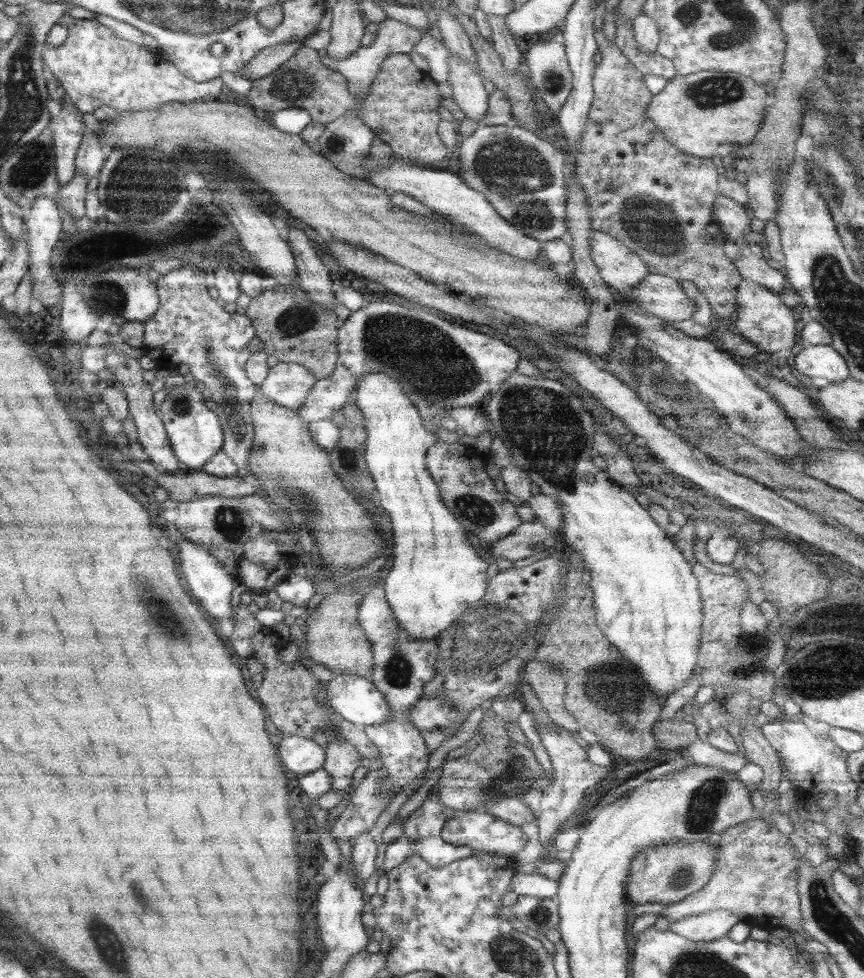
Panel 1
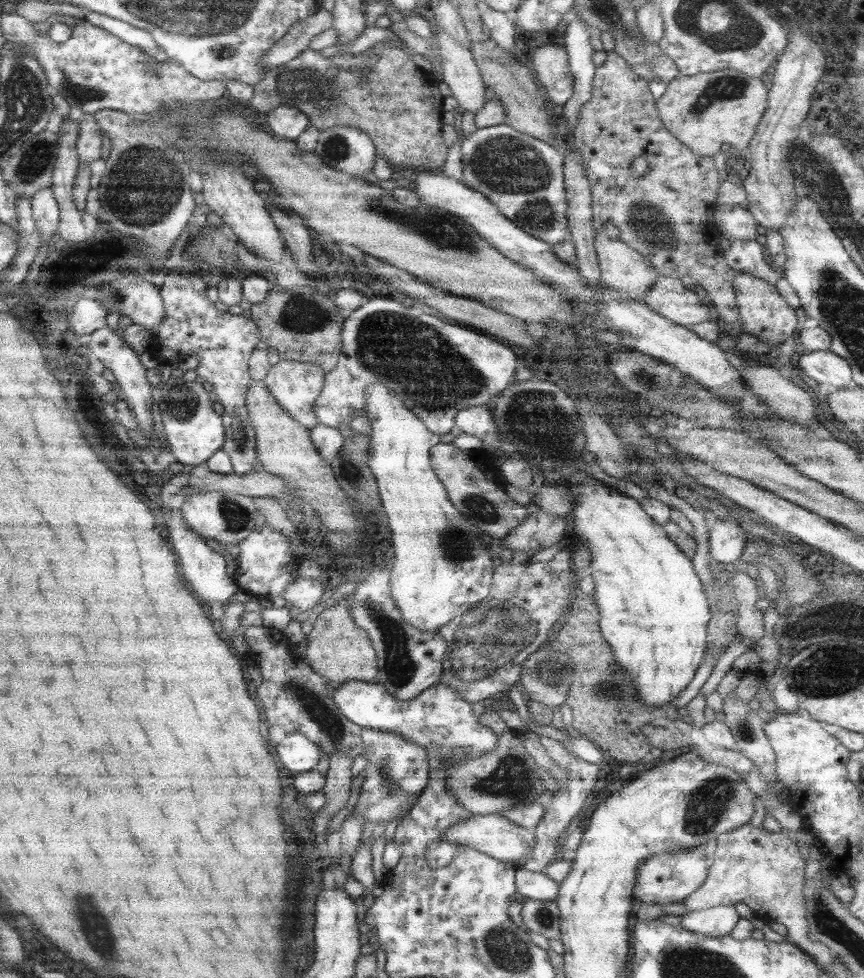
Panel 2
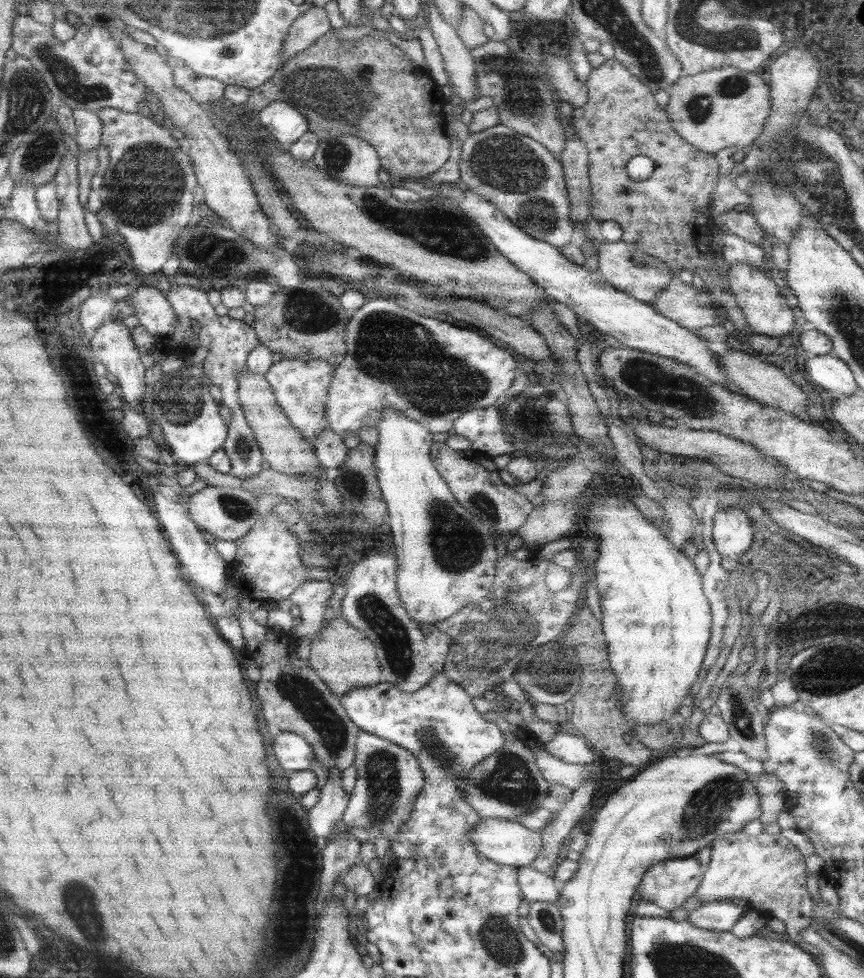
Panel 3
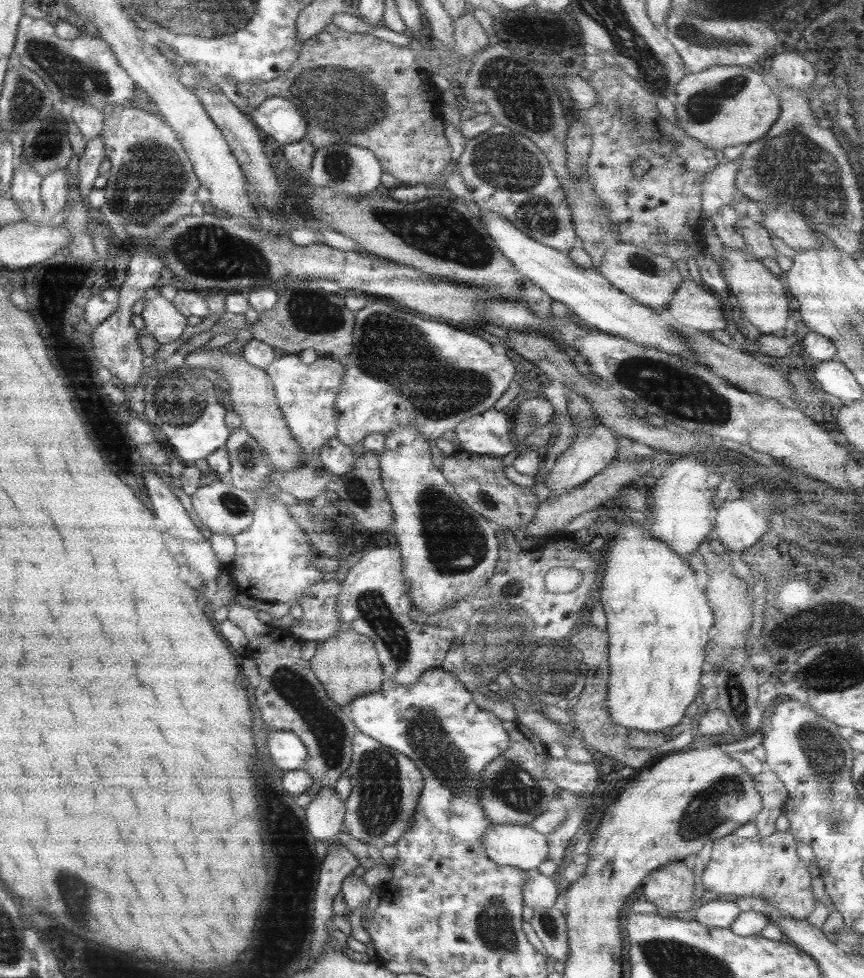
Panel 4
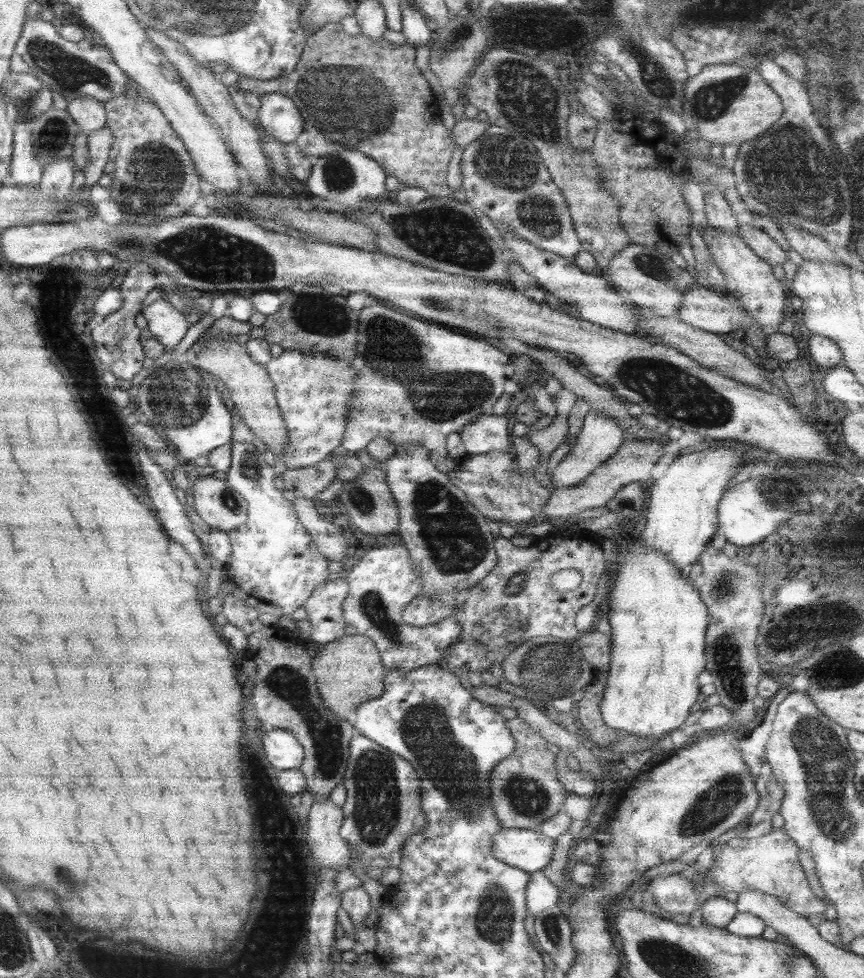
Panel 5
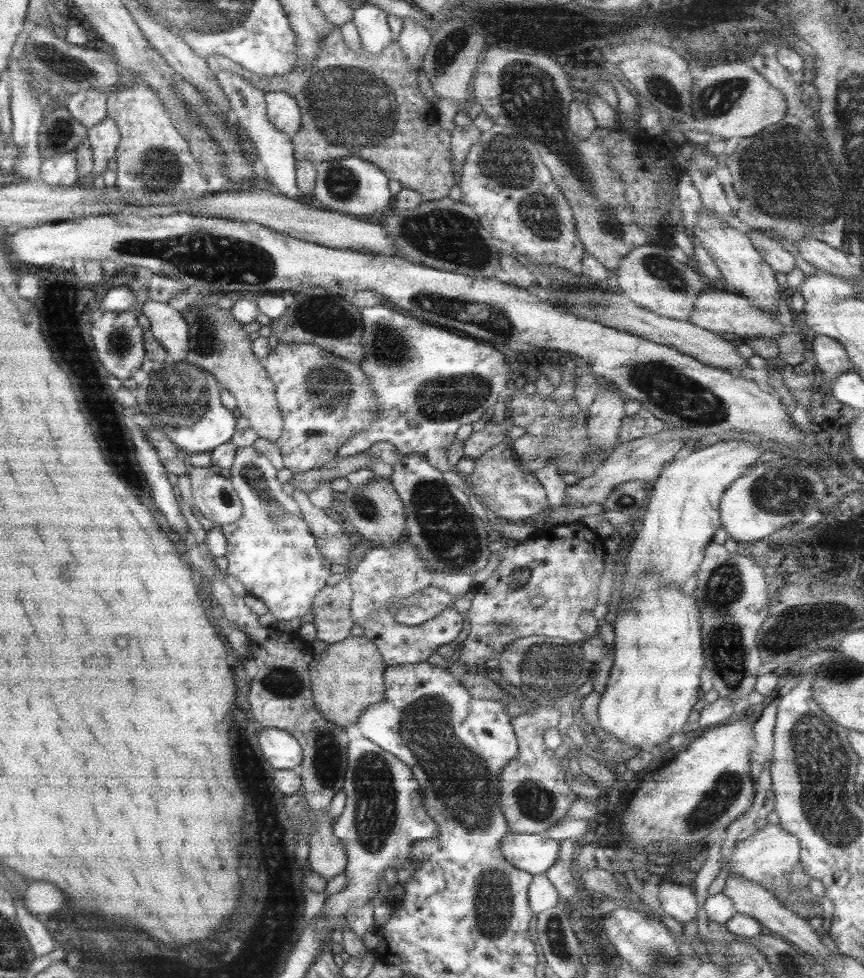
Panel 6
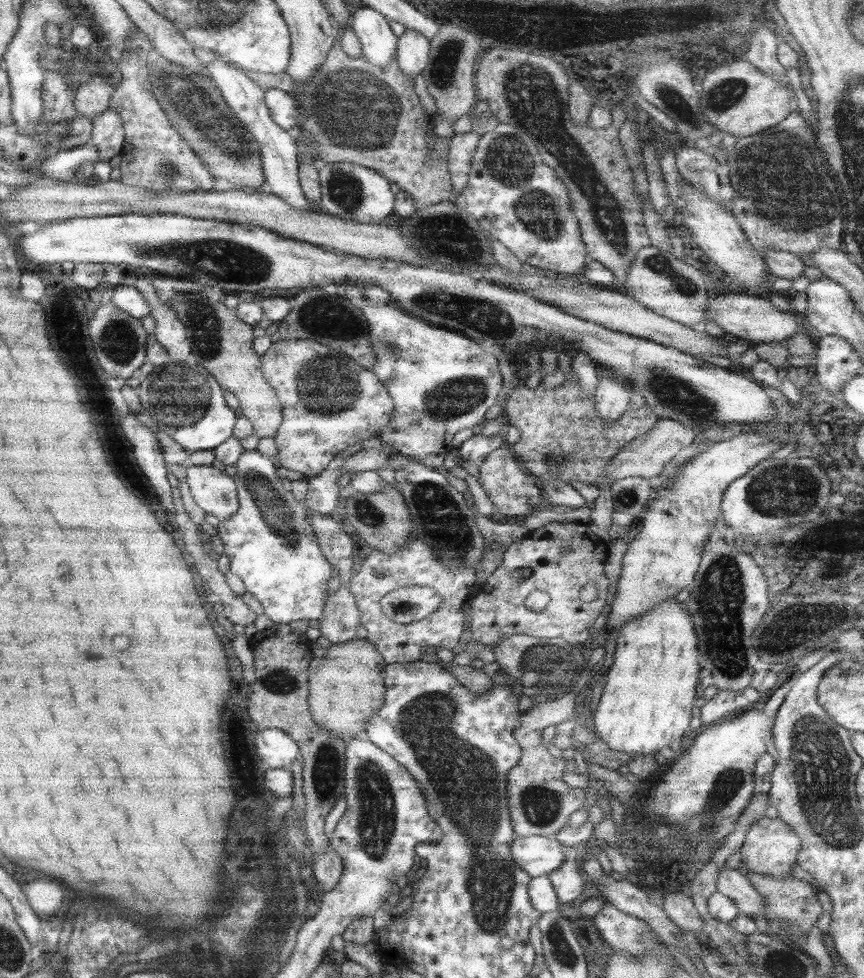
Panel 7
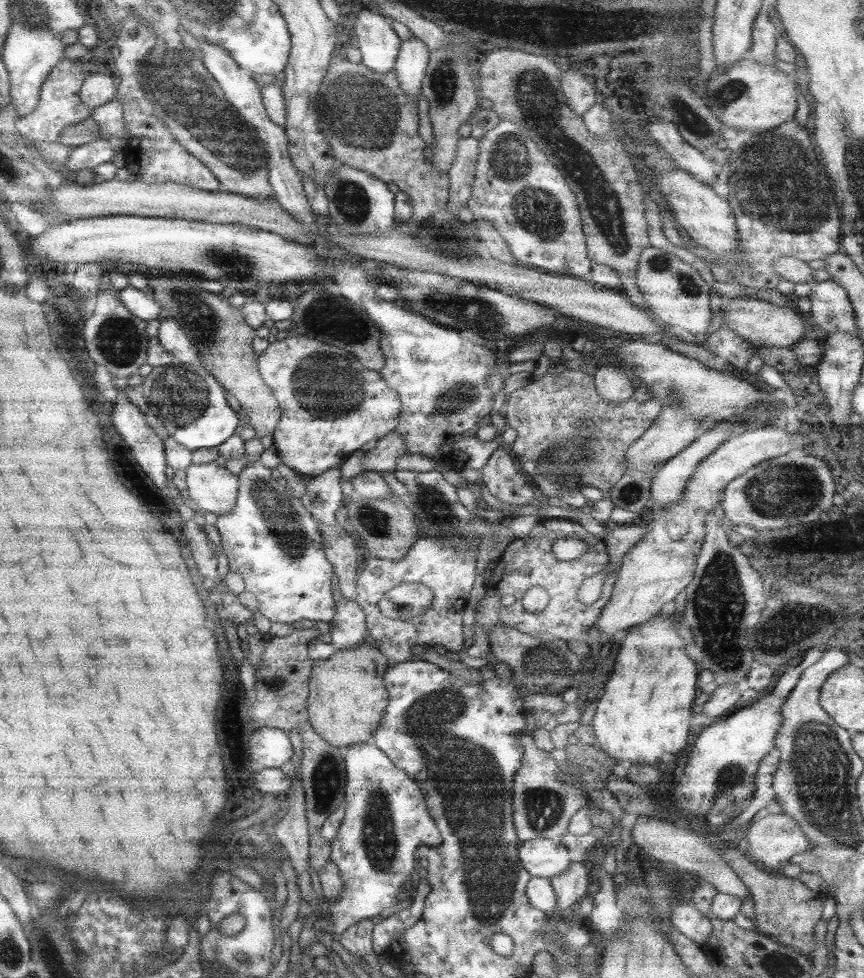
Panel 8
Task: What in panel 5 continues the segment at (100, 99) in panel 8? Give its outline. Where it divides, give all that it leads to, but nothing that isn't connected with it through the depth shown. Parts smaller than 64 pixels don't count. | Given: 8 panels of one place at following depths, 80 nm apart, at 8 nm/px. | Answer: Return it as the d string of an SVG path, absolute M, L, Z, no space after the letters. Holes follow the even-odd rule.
M74 98L66 104L68 115L73 119L81 134L87 136L90 132L104 127L104 103L94 98Z

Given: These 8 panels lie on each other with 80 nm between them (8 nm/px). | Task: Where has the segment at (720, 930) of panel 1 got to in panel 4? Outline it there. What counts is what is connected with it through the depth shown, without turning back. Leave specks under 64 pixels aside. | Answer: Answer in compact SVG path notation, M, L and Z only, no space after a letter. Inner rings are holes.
M714 899L695 907L693 920L707 928L728 929L739 913L740 910L733 900L723 901Z

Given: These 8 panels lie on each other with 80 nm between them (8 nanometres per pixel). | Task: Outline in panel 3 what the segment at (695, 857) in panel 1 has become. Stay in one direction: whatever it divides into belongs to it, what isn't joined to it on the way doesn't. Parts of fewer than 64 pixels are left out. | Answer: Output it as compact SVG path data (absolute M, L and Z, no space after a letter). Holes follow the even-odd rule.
M693 856L660 860L643 871L641 880L636 886L637 894L645 902L654 904L663 910L675 912L675 909L681 906L685 899L694 894L705 869L706 867L701 866Z

